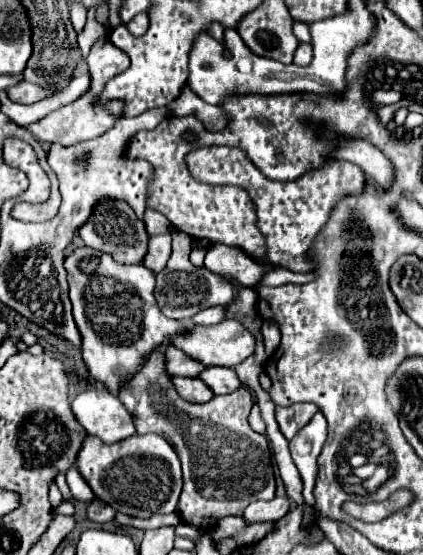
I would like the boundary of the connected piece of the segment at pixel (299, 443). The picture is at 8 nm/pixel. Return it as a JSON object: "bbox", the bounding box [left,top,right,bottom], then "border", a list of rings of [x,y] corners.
{"bbox":[291,411,327,507],"border":[[[319,411],[291,441],[291,457],[299,469],[299,475],[303,479],[303,499],[307,505],[313,507],[313,485],[315,485],[315,471],[317,471],[317,453],[323,447],[327,437],[327,421],[323,413]]]}

